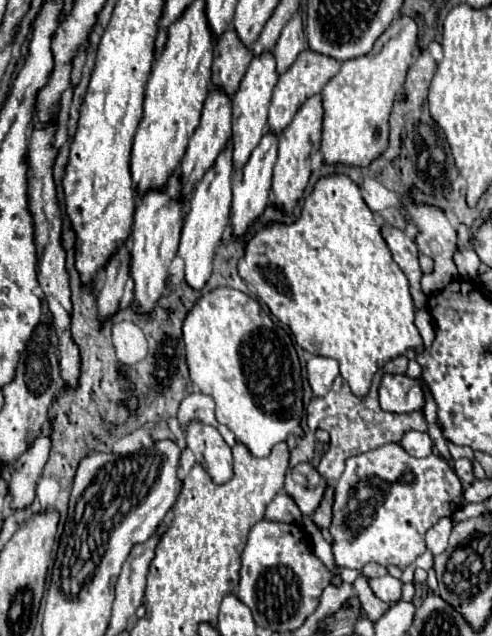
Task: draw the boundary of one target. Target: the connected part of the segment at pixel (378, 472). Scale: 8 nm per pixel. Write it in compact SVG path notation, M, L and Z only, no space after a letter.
M398 443L382 445L374 451L350 457L346 461L346 471L338 479L336 495L334 495L334 517L330 525L330 533L334 537L332 553L338 565L350 569L362 569L366 563L376 561L384 567L396 565L406 569L426 551L424 533L442 517L452 517L462 505L462 483L450 463L442 457L430 455L424 459L416 459L408 455Z

